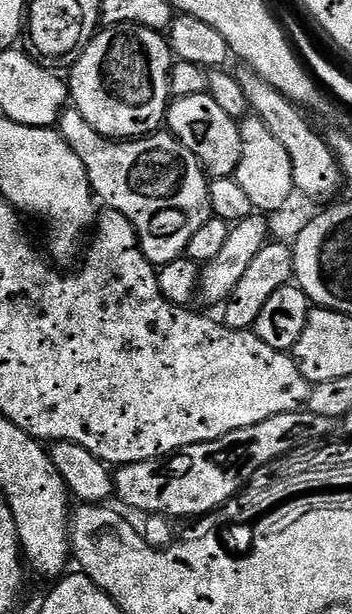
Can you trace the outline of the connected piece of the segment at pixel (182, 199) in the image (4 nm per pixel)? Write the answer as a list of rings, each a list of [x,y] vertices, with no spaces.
[[[74,109],[64,110],[57,130],[81,157],[92,192],[135,226],[139,247],[149,262],[162,265],[184,258],[193,233],[209,218],[208,176],[197,157],[170,133],[152,133],[130,141],[108,141]]]

